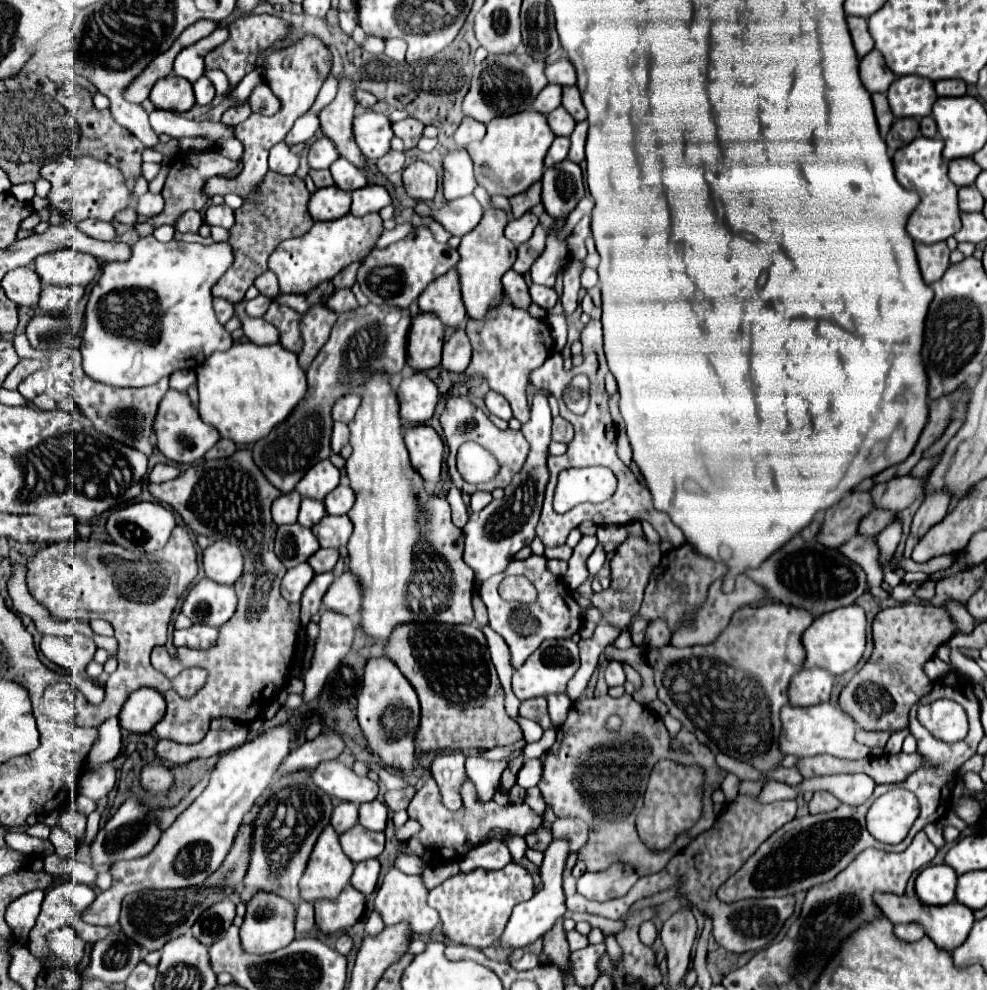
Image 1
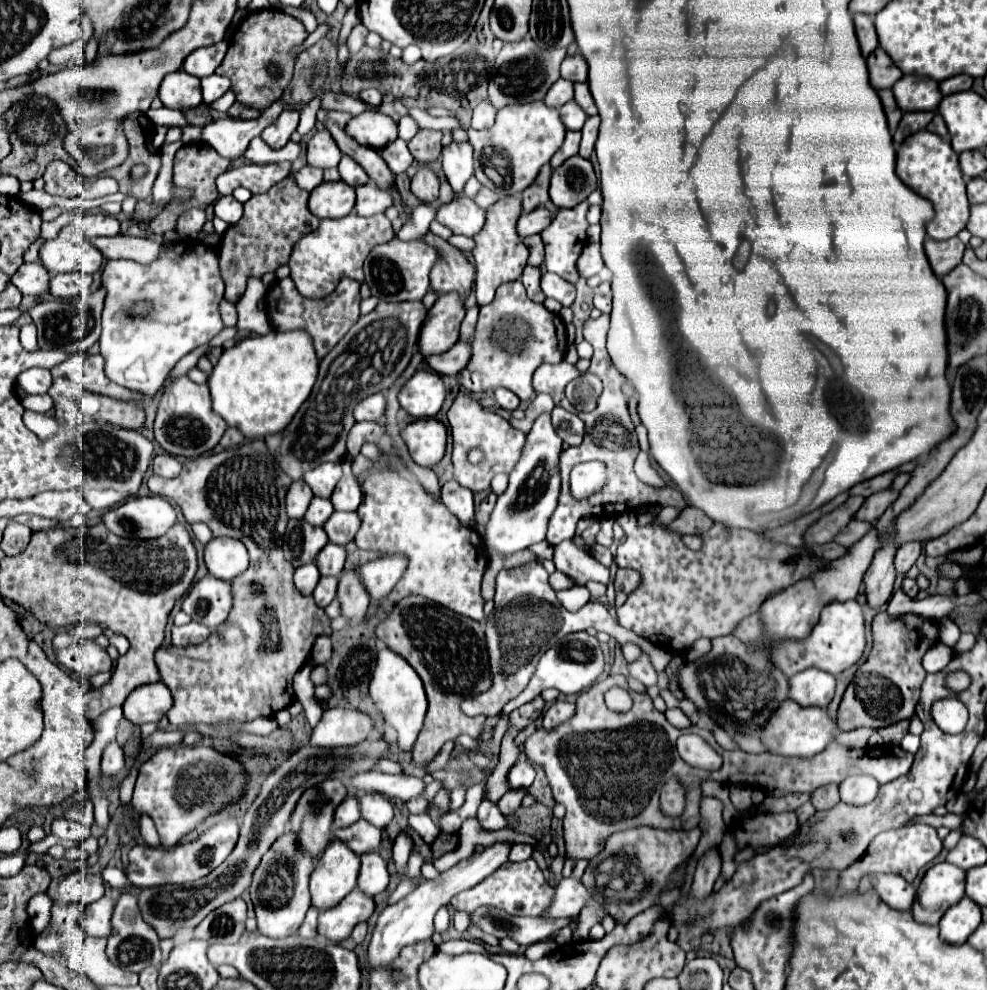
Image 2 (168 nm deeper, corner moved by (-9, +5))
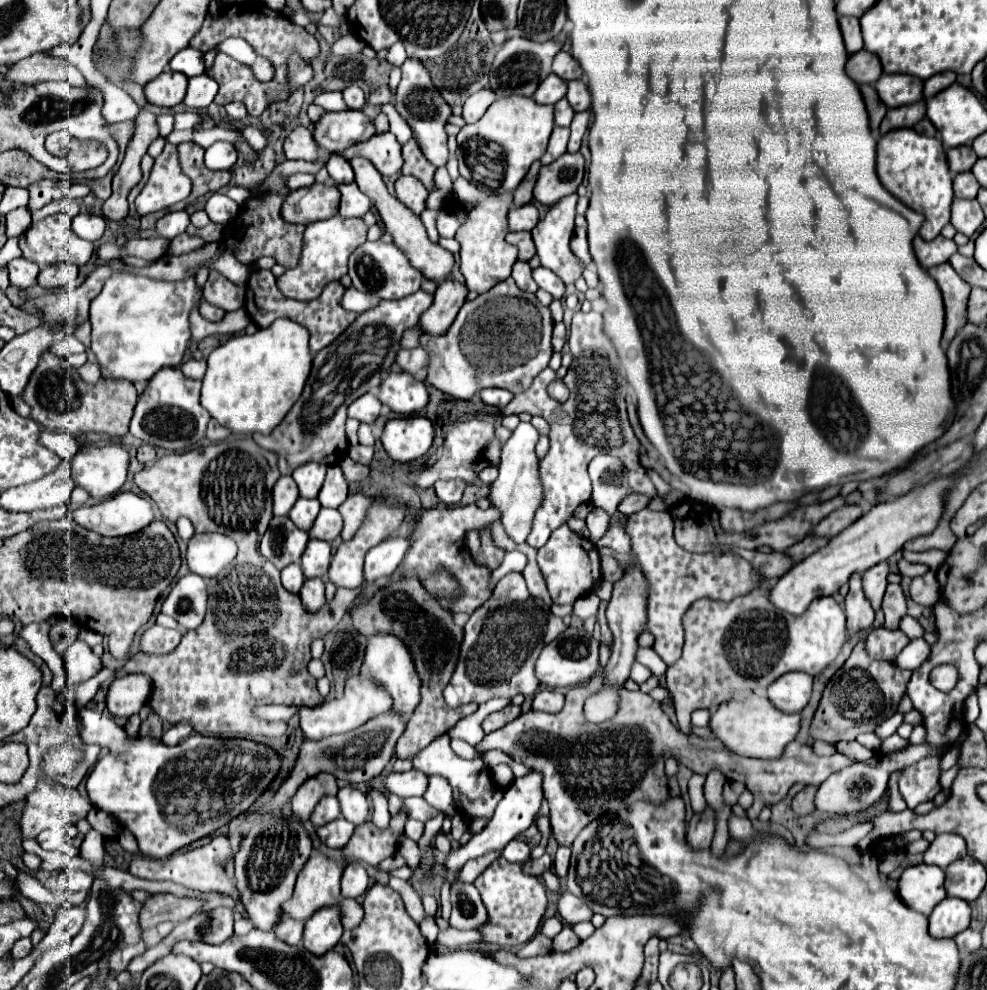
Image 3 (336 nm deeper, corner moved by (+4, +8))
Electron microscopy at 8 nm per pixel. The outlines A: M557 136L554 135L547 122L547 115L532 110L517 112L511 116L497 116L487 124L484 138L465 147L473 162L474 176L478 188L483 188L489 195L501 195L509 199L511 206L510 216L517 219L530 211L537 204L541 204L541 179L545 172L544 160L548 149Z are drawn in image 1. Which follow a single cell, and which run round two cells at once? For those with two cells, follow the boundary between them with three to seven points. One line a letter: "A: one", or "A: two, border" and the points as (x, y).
A: two, border (540, 181), (536, 181), (526, 190), (513, 195), (509, 199)

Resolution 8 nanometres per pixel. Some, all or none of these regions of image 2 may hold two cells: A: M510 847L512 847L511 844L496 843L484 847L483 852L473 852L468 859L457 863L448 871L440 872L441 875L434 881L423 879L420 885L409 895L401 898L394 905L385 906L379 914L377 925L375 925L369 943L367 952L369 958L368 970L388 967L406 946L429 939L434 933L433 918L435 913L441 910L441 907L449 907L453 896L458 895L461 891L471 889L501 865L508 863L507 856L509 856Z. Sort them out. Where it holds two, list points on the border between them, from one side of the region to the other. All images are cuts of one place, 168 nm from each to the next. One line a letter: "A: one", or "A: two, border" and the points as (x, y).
A: one

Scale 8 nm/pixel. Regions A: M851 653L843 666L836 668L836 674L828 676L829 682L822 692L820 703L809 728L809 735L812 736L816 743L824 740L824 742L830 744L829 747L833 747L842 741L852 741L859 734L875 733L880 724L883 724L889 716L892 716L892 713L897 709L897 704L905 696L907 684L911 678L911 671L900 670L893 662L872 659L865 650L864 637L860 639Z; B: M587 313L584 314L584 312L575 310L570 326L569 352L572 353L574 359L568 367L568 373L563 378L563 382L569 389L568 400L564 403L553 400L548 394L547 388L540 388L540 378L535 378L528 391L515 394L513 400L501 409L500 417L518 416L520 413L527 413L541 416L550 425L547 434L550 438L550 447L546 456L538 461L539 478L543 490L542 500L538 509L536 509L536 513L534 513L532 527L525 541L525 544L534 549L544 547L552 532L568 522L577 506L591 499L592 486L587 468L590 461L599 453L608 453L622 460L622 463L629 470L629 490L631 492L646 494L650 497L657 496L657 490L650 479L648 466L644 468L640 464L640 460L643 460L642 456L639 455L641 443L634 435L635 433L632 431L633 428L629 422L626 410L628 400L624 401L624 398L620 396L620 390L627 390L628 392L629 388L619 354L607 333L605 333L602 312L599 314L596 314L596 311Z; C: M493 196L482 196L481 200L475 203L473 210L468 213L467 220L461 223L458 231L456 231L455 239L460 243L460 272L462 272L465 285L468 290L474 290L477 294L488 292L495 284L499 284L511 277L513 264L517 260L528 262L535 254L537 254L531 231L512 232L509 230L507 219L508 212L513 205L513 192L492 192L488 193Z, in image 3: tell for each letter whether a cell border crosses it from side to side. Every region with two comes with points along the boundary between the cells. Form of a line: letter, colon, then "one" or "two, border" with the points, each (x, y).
A: one
B: one
C: two, border (510, 231), (504, 237), (517, 248), (517, 259)

